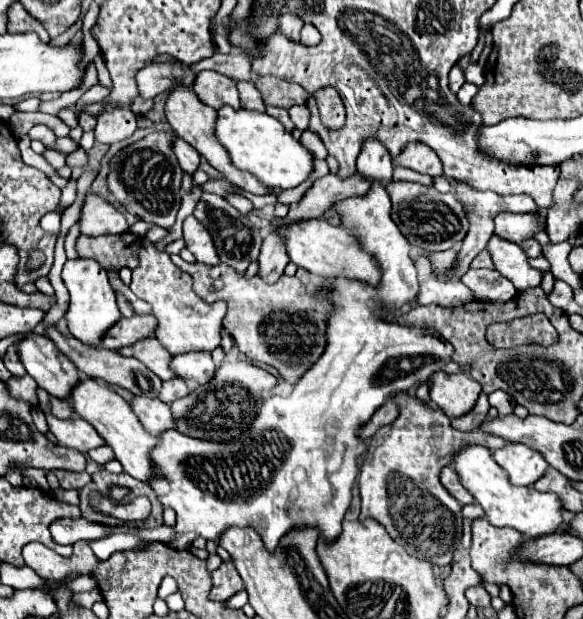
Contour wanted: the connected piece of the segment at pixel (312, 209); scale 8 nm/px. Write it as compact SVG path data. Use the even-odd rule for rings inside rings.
M328 174L324 178L314 180L308 188L306 196L298 202L296 208L290 208L288 216L280 222L282 226L290 226L302 220L320 220L338 200L346 200L352 196L364 196L370 190L370 180L360 174L354 178L340 178L338 174Z

